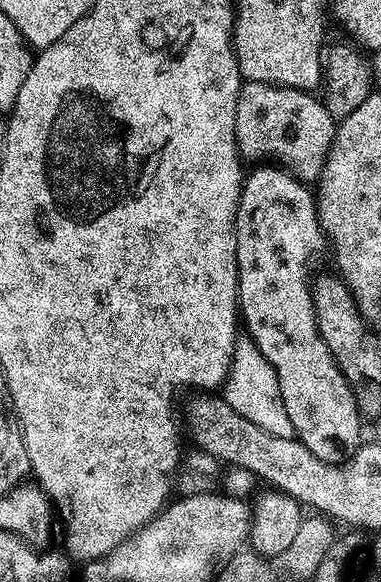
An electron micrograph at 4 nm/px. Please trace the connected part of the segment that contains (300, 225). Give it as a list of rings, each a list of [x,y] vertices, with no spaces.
[[[259,165],[243,180],[243,192],[237,205],[237,273],[239,274],[239,314],[242,326],[255,348],[277,373],[285,413],[293,421],[295,438],[299,439],[313,457],[326,463],[343,463],[361,445],[359,422],[361,416],[355,394],[345,381],[329,345],[321,337],[315,320],[311,262],[323,251],[325,236],[319,224],[319,209],[312,188],[282,166]]]

